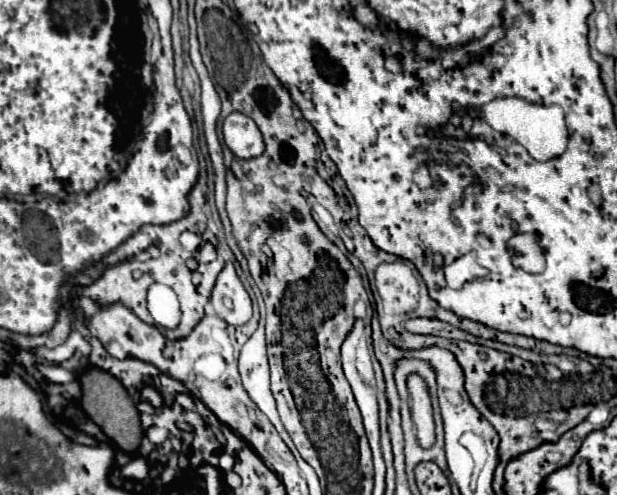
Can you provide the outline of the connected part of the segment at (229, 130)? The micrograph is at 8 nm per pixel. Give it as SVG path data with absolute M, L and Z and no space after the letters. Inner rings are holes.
M233 112L225 118L223 138L237 158L257 158L265 152L261 130L257 130L257 124L241 112Z

